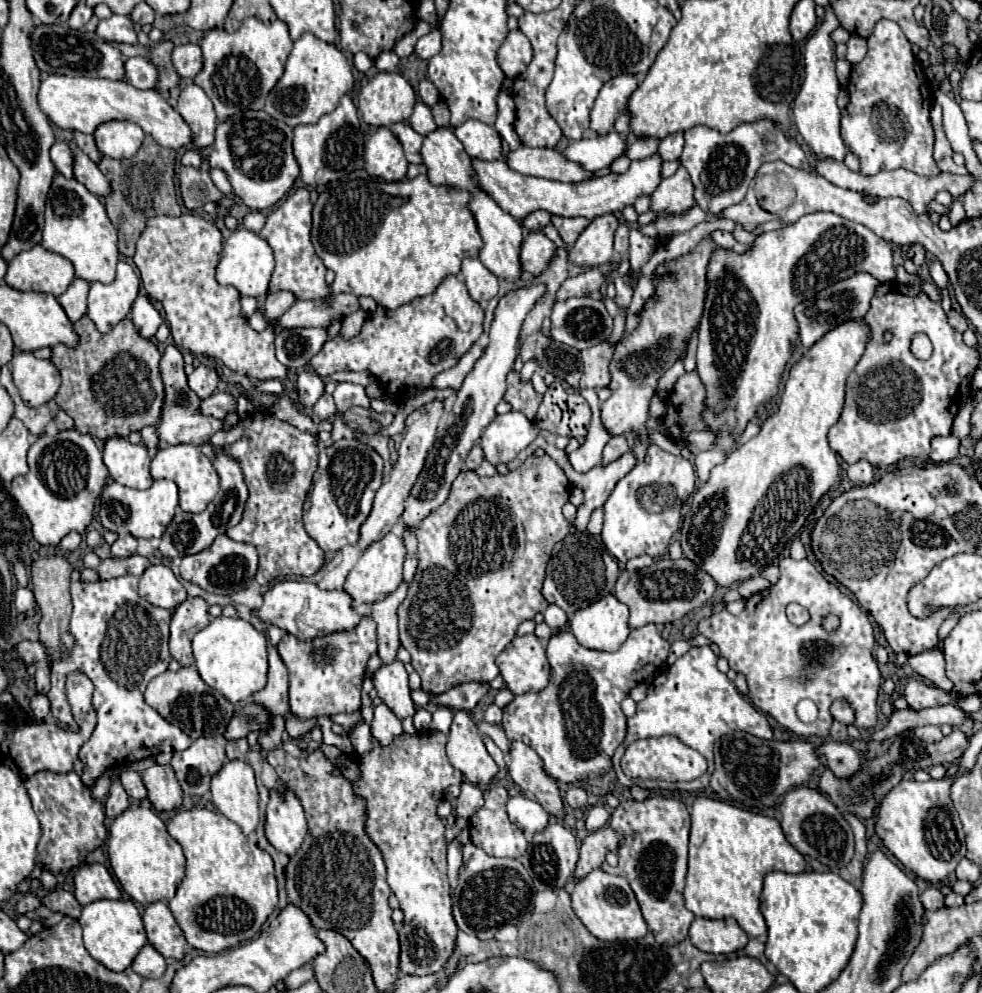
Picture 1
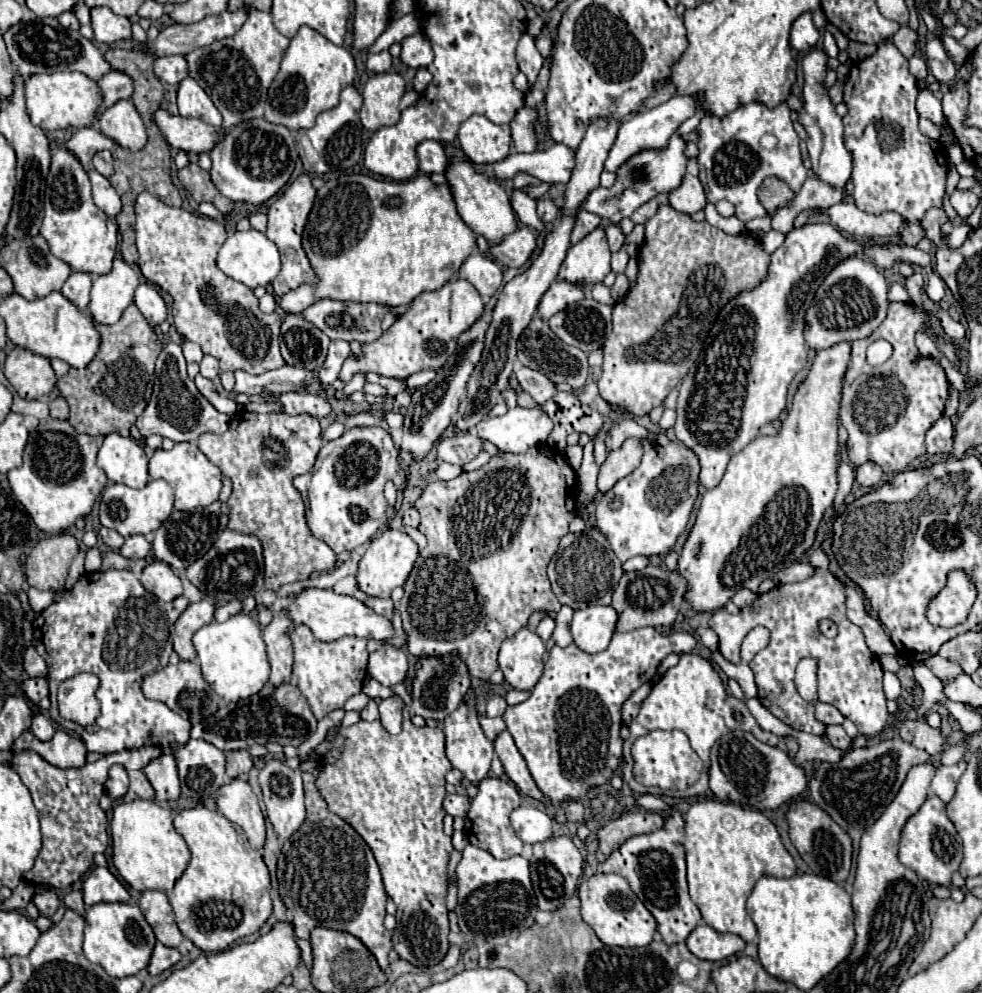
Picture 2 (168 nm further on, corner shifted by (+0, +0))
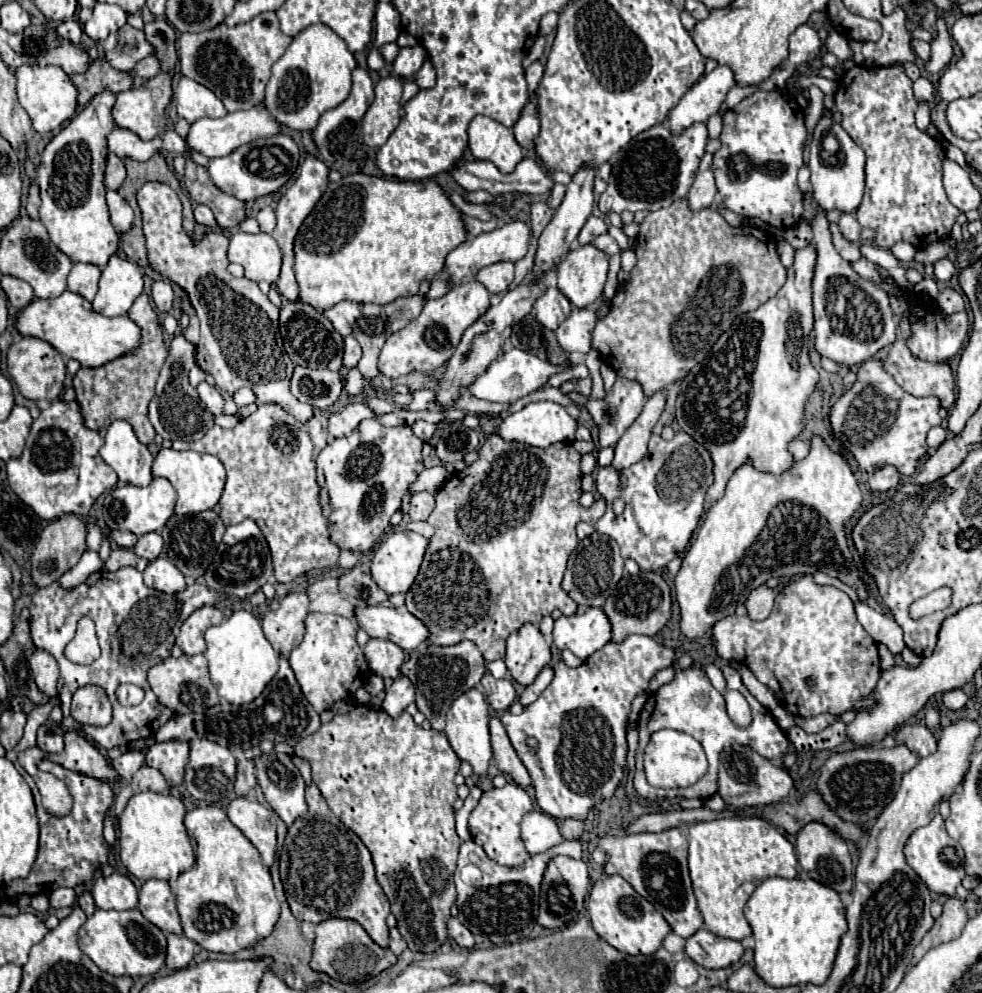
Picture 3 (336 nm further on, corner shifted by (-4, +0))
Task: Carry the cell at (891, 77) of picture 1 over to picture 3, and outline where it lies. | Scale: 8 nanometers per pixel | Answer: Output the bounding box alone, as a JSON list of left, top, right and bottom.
[834,66,960,248]

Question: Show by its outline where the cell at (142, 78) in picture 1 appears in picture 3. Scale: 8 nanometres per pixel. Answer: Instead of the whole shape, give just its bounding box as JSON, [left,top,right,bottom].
[36,90,118,268]

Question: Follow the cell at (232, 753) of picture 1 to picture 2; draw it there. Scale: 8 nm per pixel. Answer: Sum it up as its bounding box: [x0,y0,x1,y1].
[226,750,254,778]

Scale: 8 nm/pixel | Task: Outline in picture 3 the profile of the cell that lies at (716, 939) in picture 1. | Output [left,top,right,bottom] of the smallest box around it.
[686,928,744,970]

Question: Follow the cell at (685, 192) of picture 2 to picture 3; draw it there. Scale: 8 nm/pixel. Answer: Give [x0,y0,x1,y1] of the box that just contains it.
[688,152,716,210]

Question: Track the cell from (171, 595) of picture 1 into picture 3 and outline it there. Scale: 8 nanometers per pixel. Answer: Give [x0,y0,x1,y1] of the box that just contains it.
[142,556,186,594]

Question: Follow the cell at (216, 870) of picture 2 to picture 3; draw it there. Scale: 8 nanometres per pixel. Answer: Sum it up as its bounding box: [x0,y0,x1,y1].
[176,806,280,954]

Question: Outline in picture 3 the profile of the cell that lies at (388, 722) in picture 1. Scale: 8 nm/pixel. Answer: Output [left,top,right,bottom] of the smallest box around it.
[382,676,414,716]

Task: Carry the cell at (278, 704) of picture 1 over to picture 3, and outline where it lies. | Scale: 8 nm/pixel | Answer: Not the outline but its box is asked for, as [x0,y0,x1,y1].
[264,590,308,656]

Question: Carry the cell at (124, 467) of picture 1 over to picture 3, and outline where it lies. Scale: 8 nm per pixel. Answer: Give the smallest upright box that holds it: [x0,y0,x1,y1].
[100,420,152,486]

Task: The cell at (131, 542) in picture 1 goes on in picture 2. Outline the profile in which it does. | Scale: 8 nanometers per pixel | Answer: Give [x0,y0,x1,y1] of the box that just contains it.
[120,536,150,558]

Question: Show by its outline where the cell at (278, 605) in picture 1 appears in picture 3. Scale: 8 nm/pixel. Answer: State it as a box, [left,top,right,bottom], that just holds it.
[356,606,430,652]

